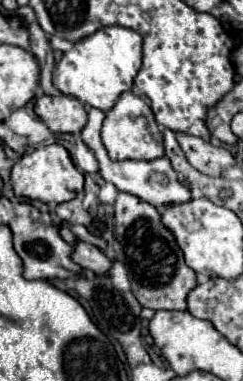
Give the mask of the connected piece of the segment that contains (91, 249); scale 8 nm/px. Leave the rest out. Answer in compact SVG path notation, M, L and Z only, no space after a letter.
M79 241L79 243L75 243L73 247L75 247L75 249L73 249L71 259L73 259L75 263L79 263L83 269L93 271L95 275L107 275L107 273L109 273L109 269L111 269L113 263L111 263L111 259L109 259L103 251L99 251L95 245Z

